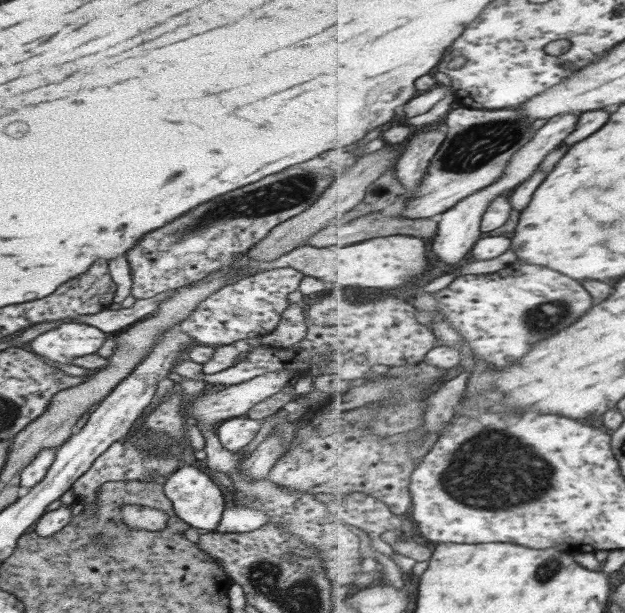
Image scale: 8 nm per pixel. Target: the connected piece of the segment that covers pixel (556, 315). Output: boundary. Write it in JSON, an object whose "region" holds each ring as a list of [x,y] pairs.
{"region":[[[515,262],[509,268],[504,267],[495,274],[456,276],[445,289],[435,293],[435,296],[438,298],[438,307],[445,313],[449,322],[469,341],[475,358],[488,360],[495,366],[515,364],[529,352],[531,344],[559,334],[563,328],[569,328],[593,308],[593,296],[577,280],[551,268],[529,266],[521,262]]]}

